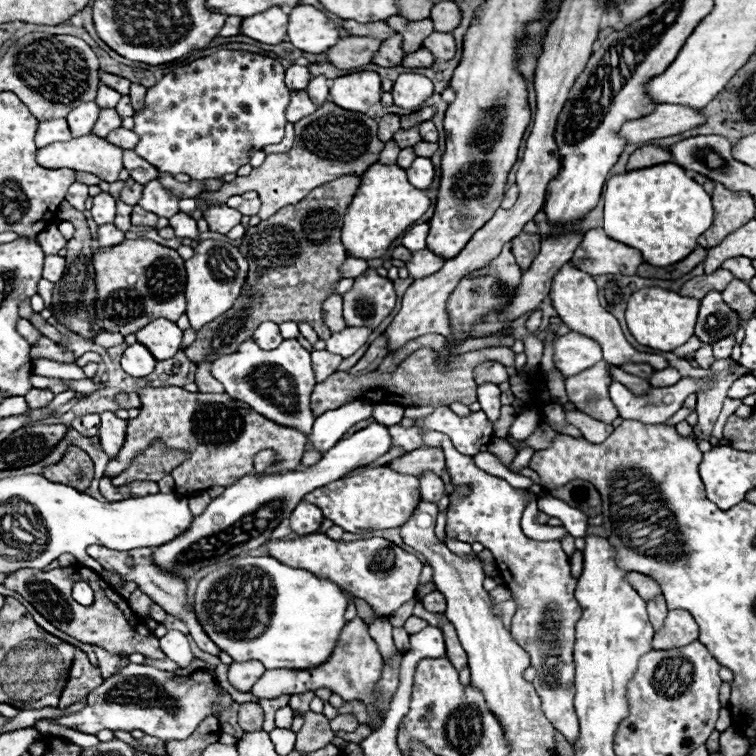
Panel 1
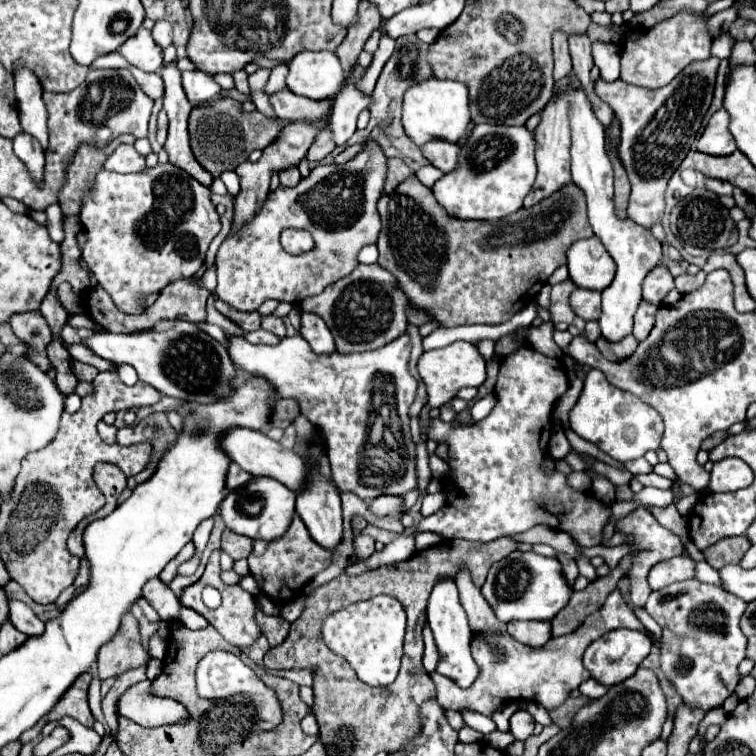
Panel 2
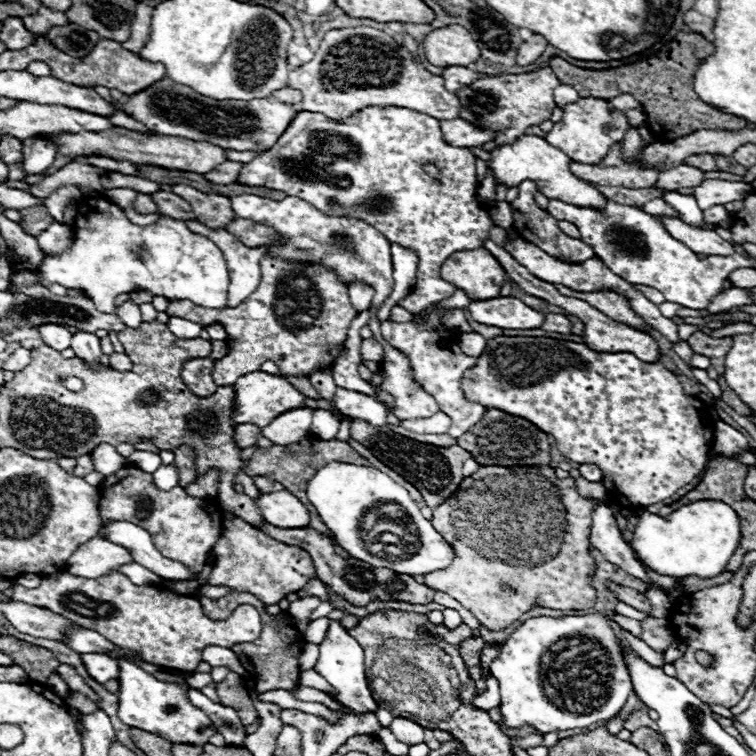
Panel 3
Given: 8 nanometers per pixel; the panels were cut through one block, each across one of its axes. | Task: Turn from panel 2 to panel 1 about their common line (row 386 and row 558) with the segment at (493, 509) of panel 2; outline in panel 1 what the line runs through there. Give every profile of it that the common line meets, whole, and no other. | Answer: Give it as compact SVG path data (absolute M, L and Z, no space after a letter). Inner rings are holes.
M426 432L424 434L424 444L442 448L446 454L446 468L450 472L454 492L450 494L450 506L448 506L446 533L449 537L460 542L480 542L484 548L488 548L494 558L498 572L508 586L512 600L516 600L516 614L512 618L512 630L510 636L516 644L520 644L532 658L532 666L536 668L536 678L532 680L540 700L542 700L542 712L550 720L550 724L566 736L570 744L574 744L578 736L578 718L572 706L574 700L574 628L576 622L582 616L582 608L578 606L574 598L576 590L576 578L570 574L570 564L568 556L562 552L558 540L548 540L548 542L536 542L524 536L520 528L520 518L522 510L528 502L526 496L522 496L516 488L512 488L506 480L496 478L480 470L470 456L464 456L456 452L448 436L438 434L438 432ZM462 486L468 486L470 492L466 496L460 496L458 490ZM546 614L556 616L554 628L558 628L556 640L546 644L542 642L542 622ZM550 650L558 652L558 666L554 668L556 672L556 682L548 684L544 680L544 662L550 658Z

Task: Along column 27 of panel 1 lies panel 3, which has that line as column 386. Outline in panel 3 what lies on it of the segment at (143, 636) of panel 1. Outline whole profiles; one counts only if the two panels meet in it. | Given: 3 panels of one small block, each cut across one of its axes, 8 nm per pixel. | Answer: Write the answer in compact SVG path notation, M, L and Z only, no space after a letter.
M262 522L260 526L256 526L258 530L262 530L266 536L282 540L286 544L294 544L306 552L310 552L312 560L314 560L314 568L318 568L318 578L328 584L334 592L338 592L340 596L344 596L348 602L356 604L356 606L366 606L370 600L404 600L404 602L414 602L414 604L428 604L434 598L434 590L416 582L412 576L402 576L396 572L390 572L388 568L374 568L362 560L356 558L342 558L334 552L332 540L326 534L320 534L318 530L312 528L276 528L270 526L268 522Z

